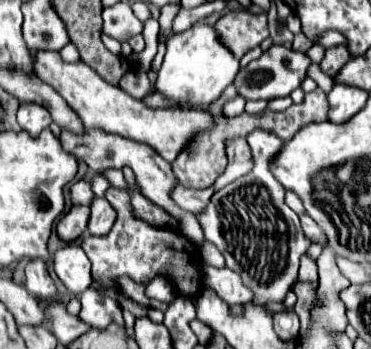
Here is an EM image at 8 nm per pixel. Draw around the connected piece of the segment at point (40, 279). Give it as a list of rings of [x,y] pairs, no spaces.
[[[31,260],[27,266],[25,266],[25,276],[27,276],[27,282],[25,282],[25,288],[37,298],[37,300],[53,300],[57,296],[57,290],[55,290],[55,284],[45,268],[43,262],[37,262],[37,260]]]

